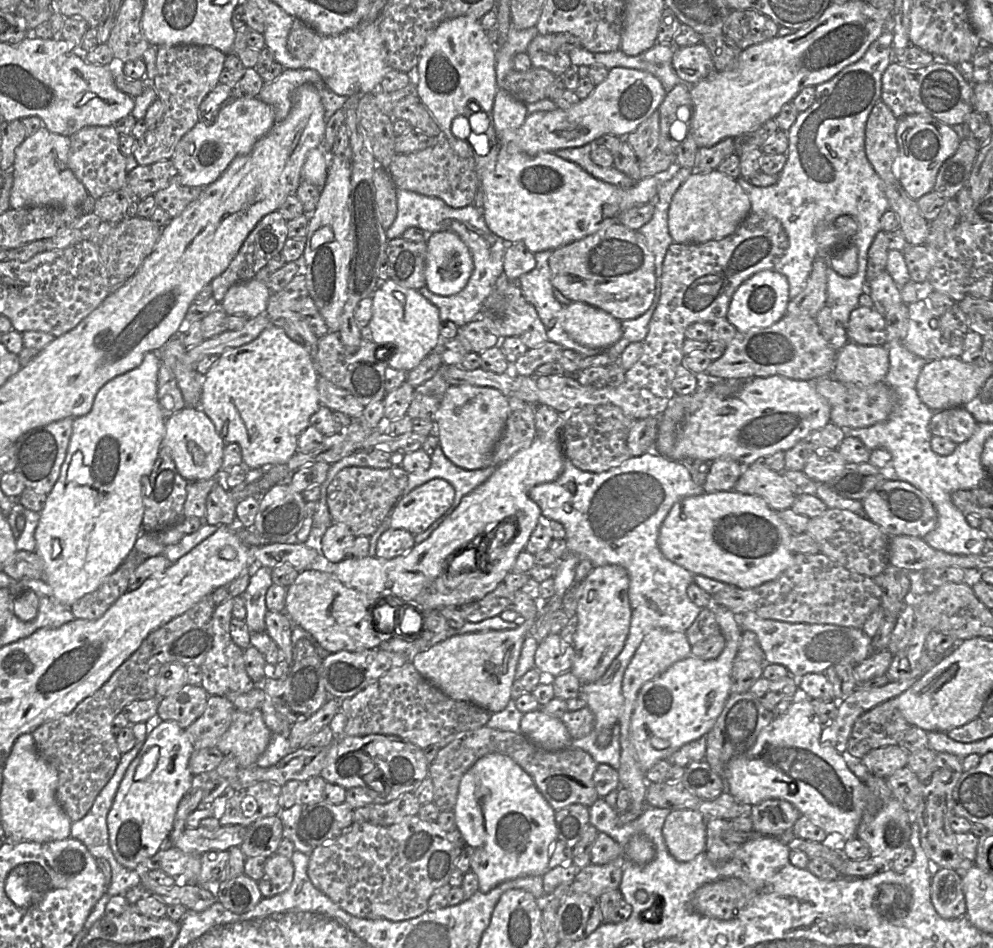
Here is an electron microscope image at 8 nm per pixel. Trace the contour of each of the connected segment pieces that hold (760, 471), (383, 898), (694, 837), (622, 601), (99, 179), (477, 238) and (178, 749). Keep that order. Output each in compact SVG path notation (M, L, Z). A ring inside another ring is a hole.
M762 460L744 467L734 490L764 498L776 512L791 508L795 500L783 474L769 469Z
M418 815L408 817L390 826L379 826L368 822L355 823L348 828L339 838L325 845L317 846L310 855L308 877L312 884L346 912L357 917L369 919L387 919L391 921L404 921L416 918L428 911L428 901L432 894L441 886L448 884L453 871L456 869L457 847L449 840L436 821L426 821Z
M673 810L662 834L669 853L678 862L689 862L705 850L706 820L697 810Z
M619 565L597 566L578 586L573 664L570 671L581 684L599 680L622 651L631 622L629 575Z
M87 126L68 138L71 140L69 167L92 198L97 200L103 195L122 189L128 172L126 169L126 157L119 148L120 134L115 130L114 126Z
M397 189L397 216L393 224L386 230L390 239L399 238L405 230L411 227L430 233L450 231L457 234L469 248L473 258L473 272L465 288L451 296L440 296L431 292L427 286L418 291L439 309L440 321L452 321L458 327L479 320L479 311L484 300L493 291L497 278L503 273L504 255L512 242L494 234L487 226L483 210L473 205L463 208L448 206L441 199L425 196L416 192Z
M162 721L148 735L139 753L127 768L107 817L109 842L117 860L128 869L139 869L140 864L155 855L169 841L178 805L192 785L193 773L189 761L195 748L186 729L176 721Z

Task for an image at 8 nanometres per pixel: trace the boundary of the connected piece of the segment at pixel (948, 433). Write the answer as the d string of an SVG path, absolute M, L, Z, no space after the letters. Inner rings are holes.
M952 407L934 413L930 431L933 436L947 438L958 445L974 434L977 424L964 407Z

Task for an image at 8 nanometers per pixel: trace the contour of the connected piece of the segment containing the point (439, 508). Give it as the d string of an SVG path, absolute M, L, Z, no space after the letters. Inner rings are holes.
M432 479L399 499L389 515L390 528L422 533L451 507L454 496L448 481Z

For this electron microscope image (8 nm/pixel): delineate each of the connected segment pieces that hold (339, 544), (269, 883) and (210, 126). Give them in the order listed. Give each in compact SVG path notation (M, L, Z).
M332 523L321 539L320 554L332 563L339 563L348 557L354 540L354 534L345 524Z
M274 853L264 862L264 875L258 881L263 898L273 897L285 892L292 884L294 866L287 857Z
M258 97L236 98L220 111L213 123L199 120L182 137L170 158L178 170L179 181L188 187L205 188L212 184L237 156L248 154L274 124L272 107Z

